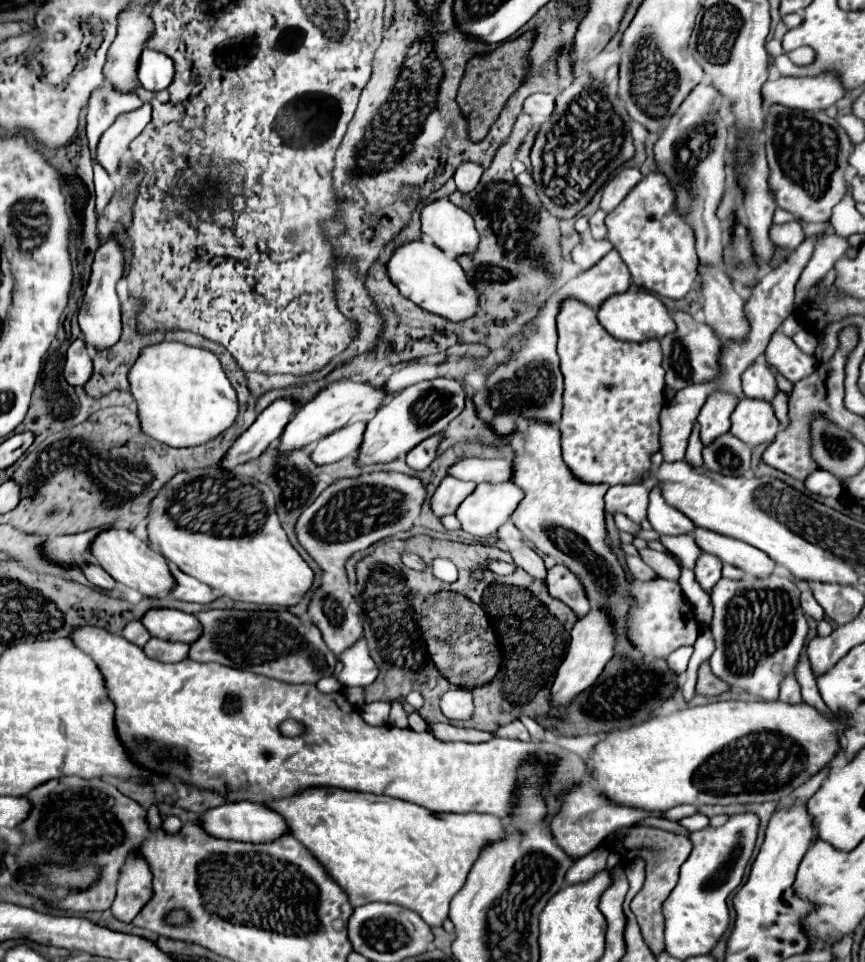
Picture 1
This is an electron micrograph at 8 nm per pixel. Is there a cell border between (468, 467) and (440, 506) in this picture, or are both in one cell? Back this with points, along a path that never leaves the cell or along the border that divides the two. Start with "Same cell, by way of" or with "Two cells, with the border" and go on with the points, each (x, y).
Two cells, with the border (447, 475), (453, 476), (458, 480), (475, 482), (477, 485)

